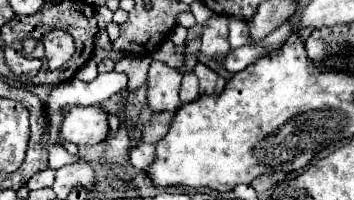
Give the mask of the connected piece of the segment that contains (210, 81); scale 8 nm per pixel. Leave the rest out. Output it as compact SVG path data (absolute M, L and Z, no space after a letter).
M198 63L198 65L194 67L194 75L196 75L198 81L200 81L200 93L202 93L202 95L220 95L220 91L224 91L226 79L220 77L218 73L214 73L212 69L208 69L206 65Z

